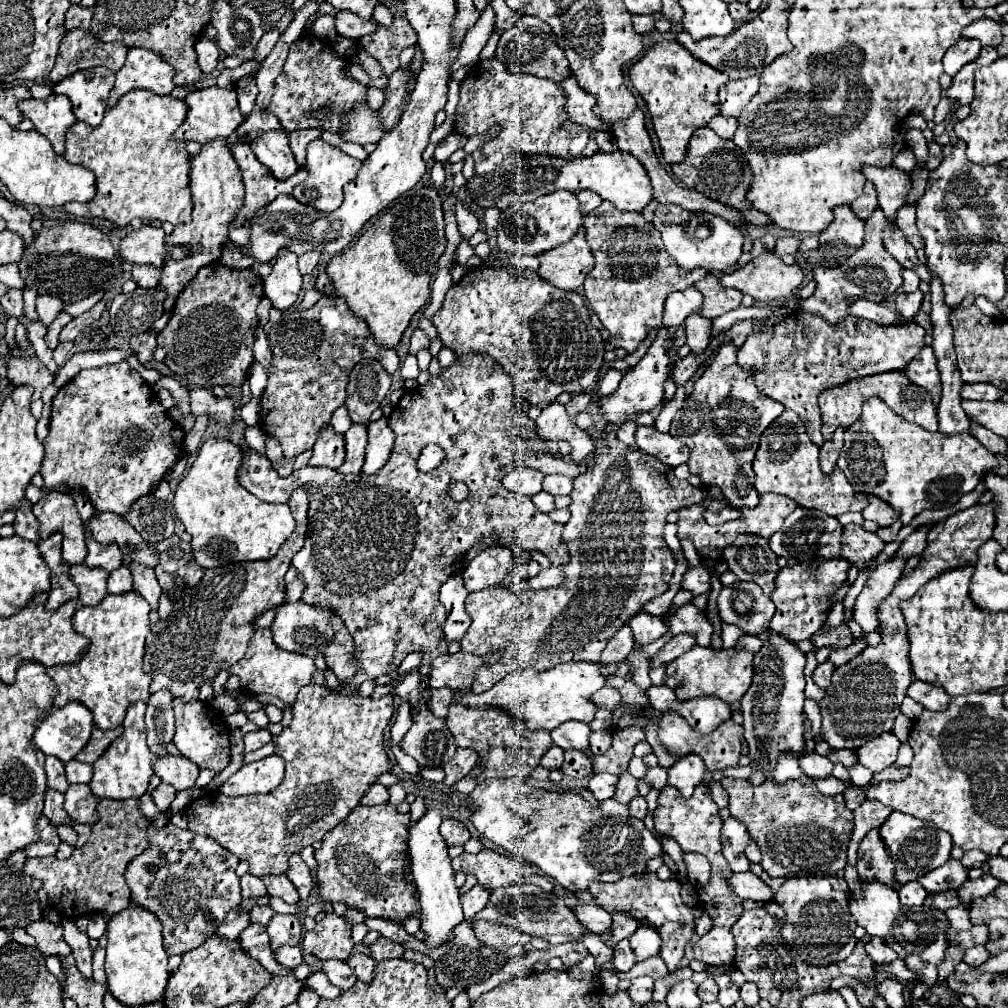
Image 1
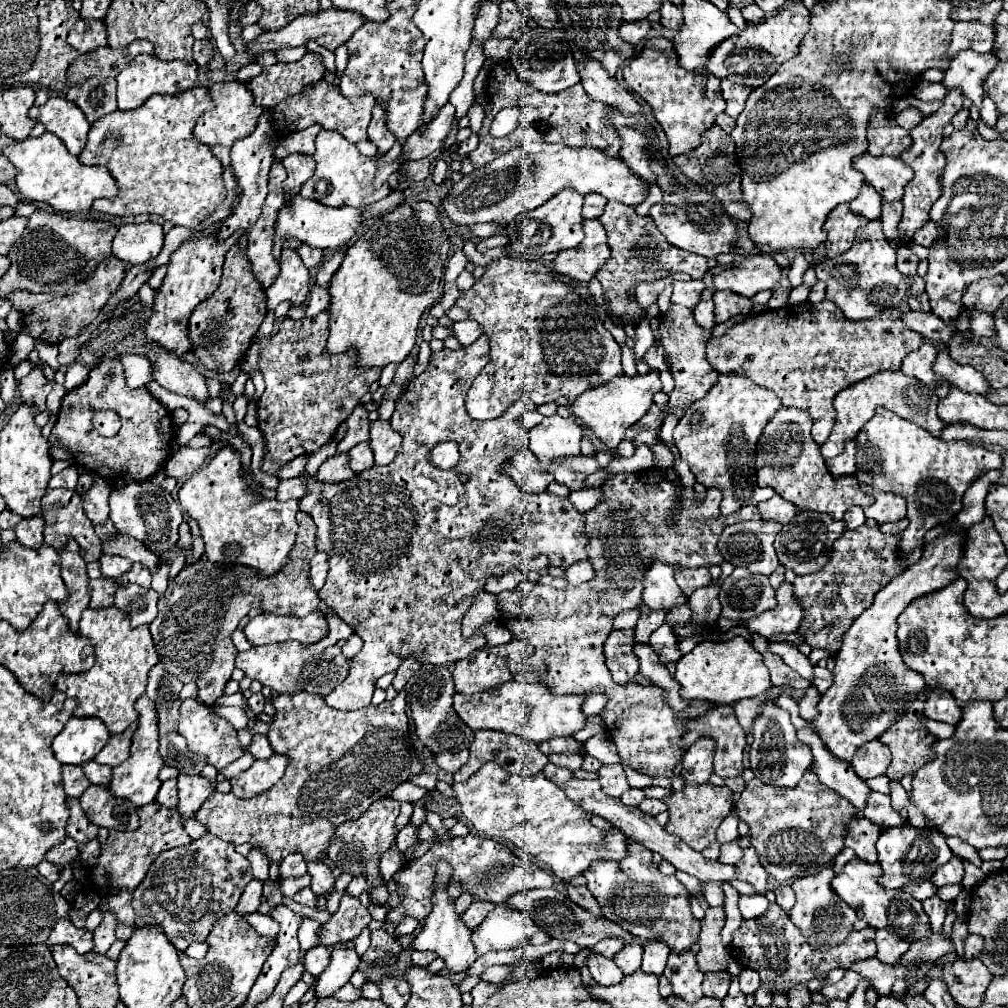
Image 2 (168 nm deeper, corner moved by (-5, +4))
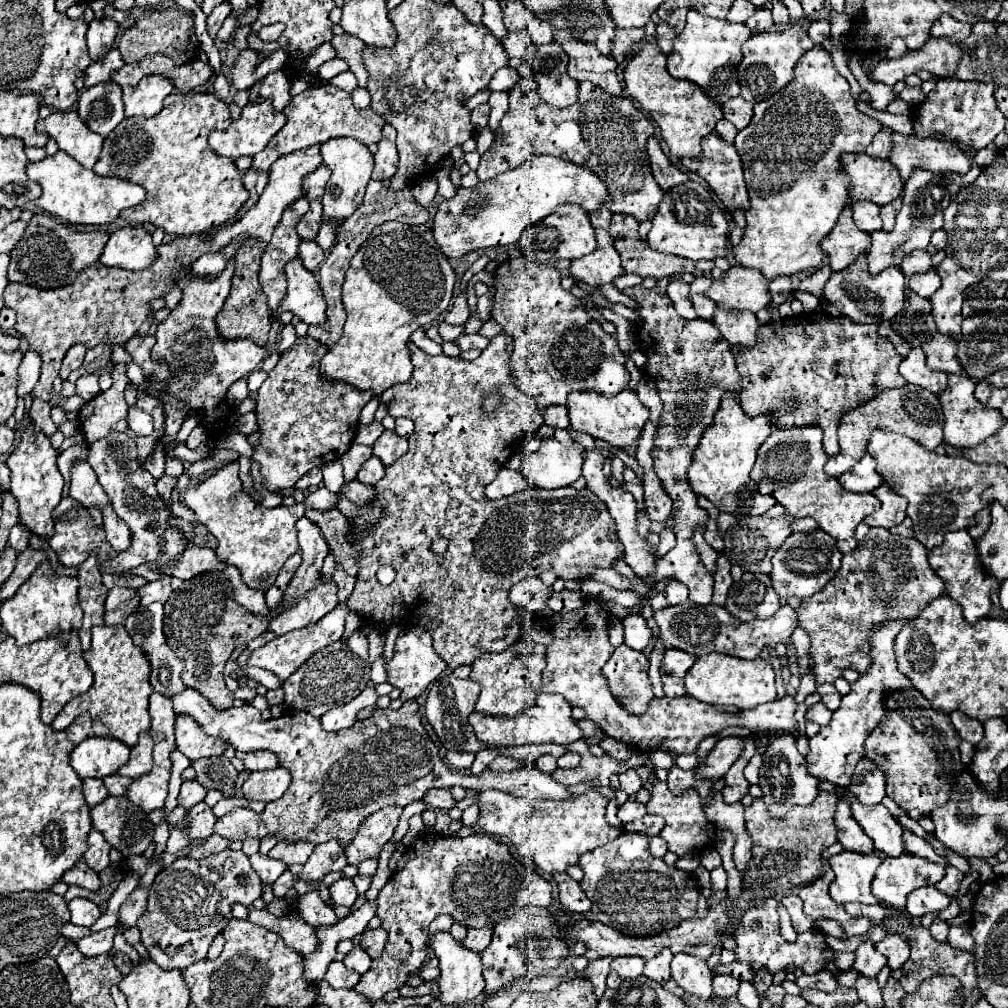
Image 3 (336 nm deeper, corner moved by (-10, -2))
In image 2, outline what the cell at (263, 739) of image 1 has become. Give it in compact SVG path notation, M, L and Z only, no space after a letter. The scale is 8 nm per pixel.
M253 735L251 743L249 743L249 753L255 759L269 759L273 755L273 749L271 749L271 745L269 745L265 735Z

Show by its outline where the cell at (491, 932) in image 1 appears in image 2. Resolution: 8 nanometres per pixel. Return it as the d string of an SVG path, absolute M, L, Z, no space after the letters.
M497 905L477 927L477 931L473 931L473 943L479 957L487 951L543 945L549 943L549 939L551 937L537 927L525 911L517 911L507 905Z

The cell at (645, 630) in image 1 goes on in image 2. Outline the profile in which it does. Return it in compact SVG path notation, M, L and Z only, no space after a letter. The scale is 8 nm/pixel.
M661 625L653 635L651 635L651 647L659 655L661 665L669 665L673 661L679 661L683 653L679 651L679 639L675 637L671 625Z

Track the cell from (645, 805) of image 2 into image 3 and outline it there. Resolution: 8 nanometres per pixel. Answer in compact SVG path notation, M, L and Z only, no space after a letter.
M644 815L642 819L636 819L632 823L626 825L626 831L638 831L638 833L646 833L646 835L658 835L662 831L662 817L658 815Z

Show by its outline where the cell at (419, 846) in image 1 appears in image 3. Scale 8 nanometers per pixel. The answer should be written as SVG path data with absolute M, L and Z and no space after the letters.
M436 931L428 939L428 949L434 951L434 955L440 959L440 1001L442 1003L456 1003L464 1005L470 999L474 999L484 989L484 977L482 977L482 965L478 951L466 949L462 943L458 943L448 931Z

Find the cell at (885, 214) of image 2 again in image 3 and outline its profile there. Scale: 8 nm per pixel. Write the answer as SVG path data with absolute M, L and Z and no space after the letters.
M902 197L894 199L892 203L888 203L888 205L884 205L884 207L880 209L880 217L882 217L882 221L884 221L884 229L886 229L886 231L892 231L892 229L894 229L894 219L896 219L900 207L902 207Z

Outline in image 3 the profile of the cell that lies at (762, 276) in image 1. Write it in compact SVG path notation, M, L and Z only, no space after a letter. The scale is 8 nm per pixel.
M732 267L726 271L722 279L712 283L712 287L706 291L706 297L710 297L718 307L752 313L768 307L772 301L770 281L762 277L758 269L746 267Z

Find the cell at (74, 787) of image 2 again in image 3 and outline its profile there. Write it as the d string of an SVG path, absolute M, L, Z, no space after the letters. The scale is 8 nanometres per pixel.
M90 777L82 779L82 793L84 793L88 807L94 807L100 801L104 801L104 797L108 797L108 791L102 785L102 779L90 779Z

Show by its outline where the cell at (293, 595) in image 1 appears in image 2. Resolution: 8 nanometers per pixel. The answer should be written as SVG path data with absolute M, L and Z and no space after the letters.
M319 551L313 559L311 559L311 571L309 571L309 577L315 585L315 589L319 591L325 583L325 577L329 573L329 563L327 563L327 557L323 555L323 551Z

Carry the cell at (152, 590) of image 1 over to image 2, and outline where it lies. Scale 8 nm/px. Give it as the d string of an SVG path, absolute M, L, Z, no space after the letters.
M115 535L111 541L107 541L103 545L103 551L107 555L123 555L123 557L131 559L133 563L143 563L151 573L155 573L159 567L159 557L133 537Z

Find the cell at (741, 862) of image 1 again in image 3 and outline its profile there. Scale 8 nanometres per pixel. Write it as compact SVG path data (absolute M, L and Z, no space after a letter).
M718 867L718 869L710 871L710 875L712 875L712 889L714 889L714 891L722 891L722 889L726 889L728 875L726 875L724 867Z

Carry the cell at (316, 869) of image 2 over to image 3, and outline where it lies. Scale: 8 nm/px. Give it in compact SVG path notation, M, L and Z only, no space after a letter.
M338 879L330 885L330 897L334 901L334 905L346 905L346 907L352 907L352 903L356 901L358 893L356 893L356 887L352 883L352 879Z

